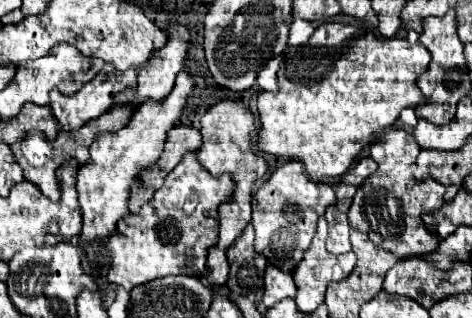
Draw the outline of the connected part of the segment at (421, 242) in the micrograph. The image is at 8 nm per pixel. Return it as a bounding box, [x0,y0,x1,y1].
[348,130,444,258]

